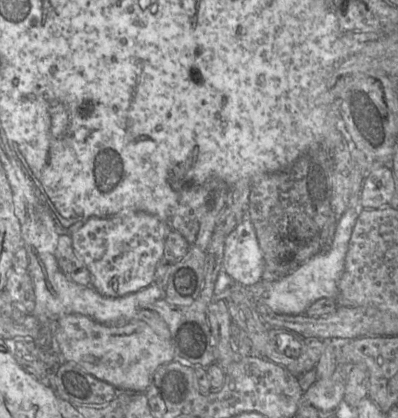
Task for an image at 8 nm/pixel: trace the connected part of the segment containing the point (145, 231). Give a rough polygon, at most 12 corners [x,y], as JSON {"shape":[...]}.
{"shape":[[155,215],[91,217],[71,237],[103,296],[153,284],[171,230]]}

